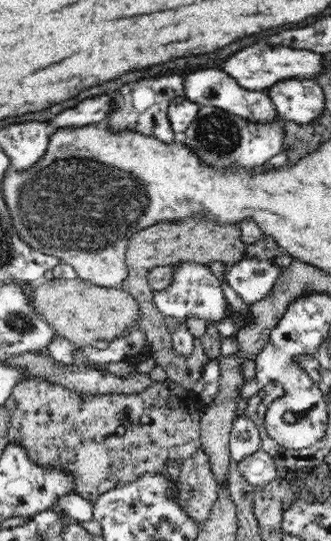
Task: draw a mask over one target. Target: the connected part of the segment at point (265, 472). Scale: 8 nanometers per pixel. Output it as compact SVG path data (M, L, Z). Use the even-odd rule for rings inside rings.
M261 449L243 458L238 463L238 469L243 478L252 485L265 485L267 481L280 475L280 470L275 466L273 457Z

